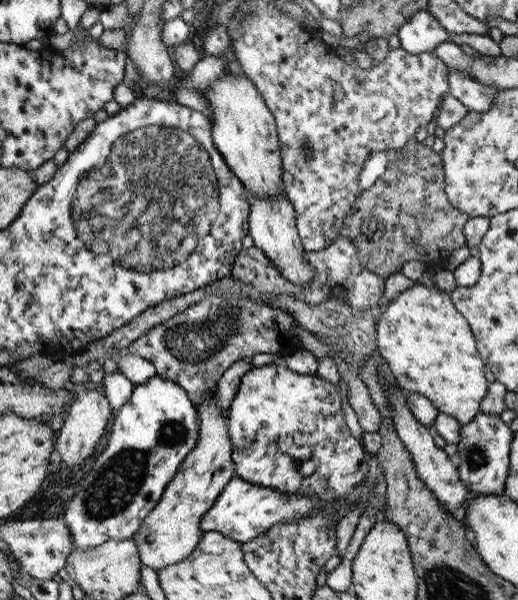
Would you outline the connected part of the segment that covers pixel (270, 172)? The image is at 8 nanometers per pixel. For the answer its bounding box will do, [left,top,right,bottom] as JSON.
[201,66,283,197]

